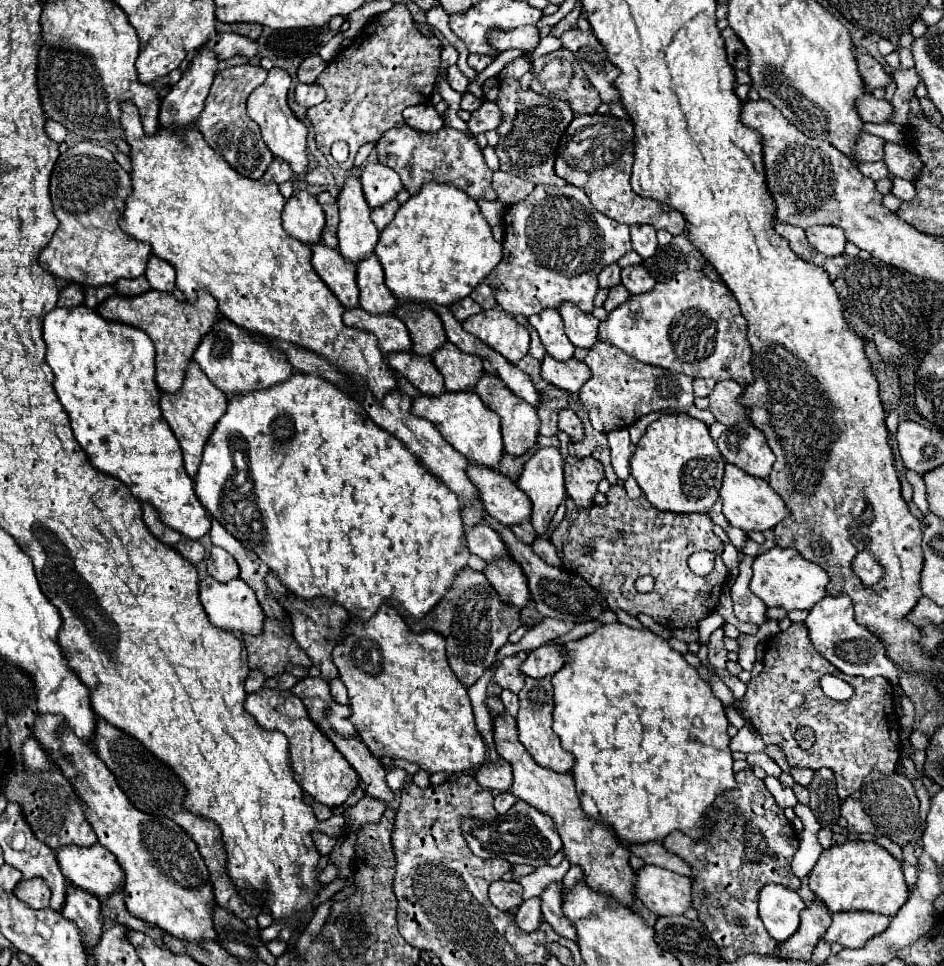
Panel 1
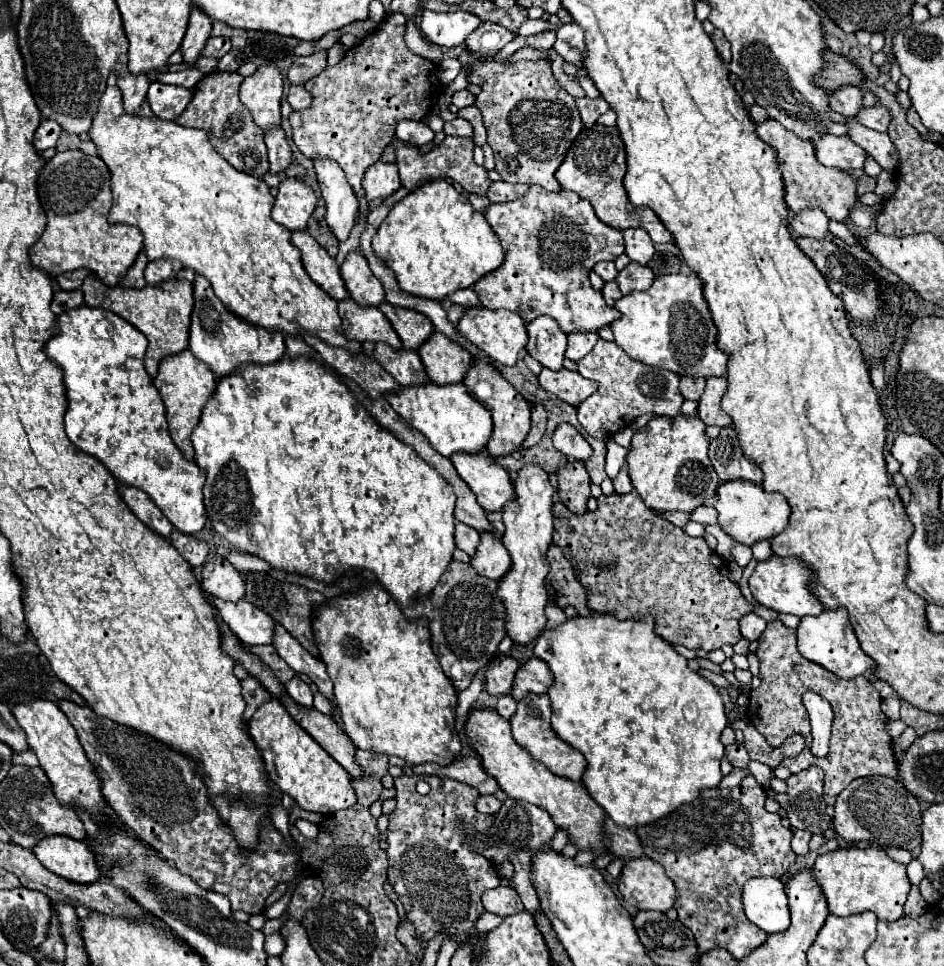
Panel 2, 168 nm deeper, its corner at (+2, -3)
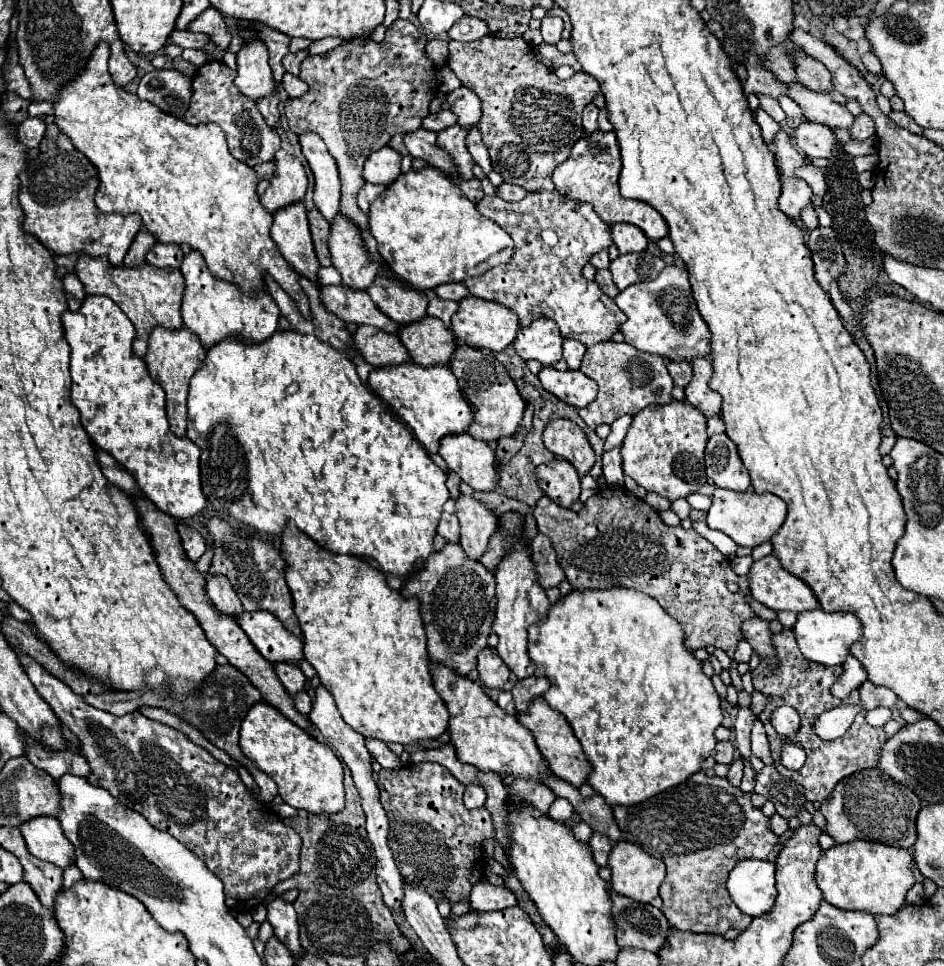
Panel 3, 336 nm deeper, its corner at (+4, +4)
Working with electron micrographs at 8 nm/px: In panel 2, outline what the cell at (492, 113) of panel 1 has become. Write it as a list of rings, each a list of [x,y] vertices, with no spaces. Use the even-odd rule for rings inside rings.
[[[461,117],[445,123],[443,131],[445,131],[445,135],[459,135],[459,137],[471,137],[473,135],[471,123],[465,121],[465,119],[461,119]]]

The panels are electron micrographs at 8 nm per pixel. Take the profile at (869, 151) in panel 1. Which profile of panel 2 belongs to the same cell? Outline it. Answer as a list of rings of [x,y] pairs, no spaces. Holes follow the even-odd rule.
[[[821,135],[815,137],[813,141],[815,147],[815,157],[819,163],[835,169],[863,169],[865,163],[865,149],[855,145],[847,135],[845,137],[835,137],[835,135]]]

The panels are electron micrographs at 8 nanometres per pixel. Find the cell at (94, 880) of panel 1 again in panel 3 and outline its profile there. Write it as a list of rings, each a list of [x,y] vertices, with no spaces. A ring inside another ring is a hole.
[[[53,816],[35,818],[19,826],[29,852],[45,862],[53,862],[59,868],[69,868],[75,864],[75,846],[67,840],[61,824]]]

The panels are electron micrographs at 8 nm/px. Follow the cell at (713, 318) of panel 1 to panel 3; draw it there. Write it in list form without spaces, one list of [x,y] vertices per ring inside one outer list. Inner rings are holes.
[[[665,266],[655,280],[631,284],[619,292],[615,296],[615,304],[627,314],[627,322],[619,328],[627,344],[643,352],[663,356],[671,362],[691,362],[699,356],[711,354],[711,332],[697,310],[687,268]]]

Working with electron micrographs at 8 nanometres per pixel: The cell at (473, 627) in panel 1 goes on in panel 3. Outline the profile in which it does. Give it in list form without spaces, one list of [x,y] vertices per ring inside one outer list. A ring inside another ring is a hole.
[[[447,544],[443,550],[435,552],[435,558],[429,558],[425,568],[417,574],[413,574],[403,592],[407,596],[415,596],[421,602],[421,616],[427,632],[427,652],[433,662],[443,664],[451,670],[455,670],[461,676],[467,676],[477,666],[477,654],[487,648],[487,638],[493,632],[493,620],[495,620],[495,578],[493,574],[481,564],[471,560],[459,544]]]

